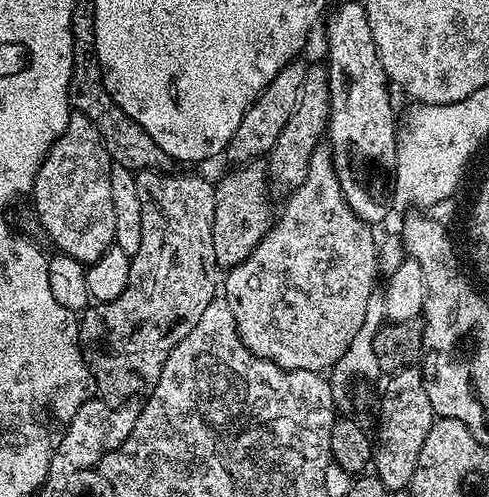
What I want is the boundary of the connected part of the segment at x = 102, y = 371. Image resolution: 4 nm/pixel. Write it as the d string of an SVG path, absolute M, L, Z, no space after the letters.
M181 170L172 172L139 172L135 175L136 195L140 198L140 250L130 257L130 273L128 282L123 293L112 301L102 303L91 303L85 311L81 313L78 320L78 342L82 346L82 357L86 359L86 365L92 377L93 387L99 397L105 398L115 406L121 406L133 401L133 396L149 393L153 389L154 383L160 378L160 370L164 370L164 362L168 354L179 342L200 322L200 314L208 310L208 306L219 295L220 292L220 269L216 262L216 250L212 250L212 218L214 217L214 194L216 191L213 183L209 184L202 176L185 176Z

